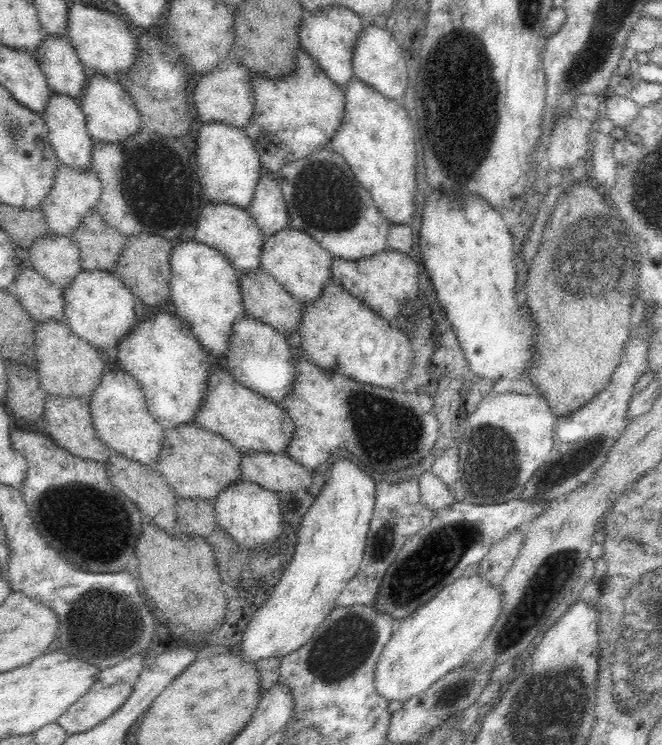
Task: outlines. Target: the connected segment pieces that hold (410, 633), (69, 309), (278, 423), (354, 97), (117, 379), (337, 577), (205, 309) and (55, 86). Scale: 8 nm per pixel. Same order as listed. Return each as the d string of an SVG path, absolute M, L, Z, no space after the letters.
M460 577L442 588L432 600L395 625L374 668L374 691L390 701L405 703L428 690L435 682L458 669L486 640L502 606L500 586L492 587L480 577Z
M82 271L64 290L64 322L79 339L98 350L117 348L135 327L135 296L115 272Z
M220 363L208 376L208 394L197 412L195 424L228 440L241 454L249 452L286 453L296 426L283 407L240 385Z
M359 78L352 79L344 91L344 118L327 144L327 149L345 159L390 224L410 224L416 196L416 150L412 120L400 102L380 95Z
M120 368L107 370L102 376L100 388L96 388L90 400L94 429L108 448L140 464L156 466L162 450L165 430L156 423L147 409L144 392L137 380Z
M346 458L332 464L330 475L322 492L305 513L299 527L295 552L286 564L274 592L264 604L252 614L252 618L242 631L242 640L235 648L242 663L254 663L260 659L281 659L298 650L312 639L316 629L326 620L331 610L337 606L337 596L346 588L346 584L359 571L365 550L368 526L372 516L376 494L374 480Z
M196 239L174 242L170 264L174 314L190 326L190 332L213 359L223 361L229 351L233 324L245 316L237 270L220 251L196 242Z
M67 35L46 36L34 55L45 74L52 94L68 95L79 100L83 95L88 76L83 71L82 61Z

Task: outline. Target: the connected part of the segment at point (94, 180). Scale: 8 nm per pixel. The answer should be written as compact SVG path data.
M60 165L55 172L55 179L46 199L41 204L46 222L52 234L68 236L79 227L83 218L97 208L102 194L102 185L96 173L90 171L76 171L65 165Z

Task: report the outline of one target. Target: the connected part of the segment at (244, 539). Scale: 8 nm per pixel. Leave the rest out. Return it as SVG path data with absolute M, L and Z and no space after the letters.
M236 481L213 502L217 523L232 540L241 547L246 547L249 552L254 552L262 546L268 548L284 534L284 517L279 497L256 483Z

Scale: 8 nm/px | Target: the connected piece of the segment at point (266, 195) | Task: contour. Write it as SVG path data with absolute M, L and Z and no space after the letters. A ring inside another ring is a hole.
M265 173L260 177L254 198L246 209L266 237L289 227L287 204L273 175Z

